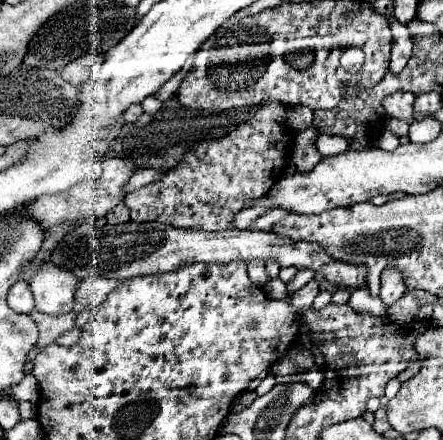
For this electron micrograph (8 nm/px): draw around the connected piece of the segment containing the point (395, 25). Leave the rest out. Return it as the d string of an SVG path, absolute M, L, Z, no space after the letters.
M398 20L390 22L390 30L394 32L390 56L390 70L392 72L400 72L406 66L406 62L408 62L412 53L412 35L408 32L408 28L404 24L400 24Z

